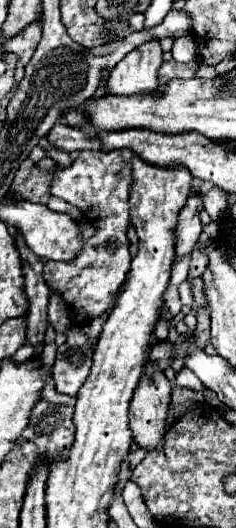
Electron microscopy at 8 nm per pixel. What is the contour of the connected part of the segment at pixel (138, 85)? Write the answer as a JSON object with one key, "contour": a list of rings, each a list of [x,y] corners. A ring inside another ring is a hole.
{"contour":[[[150,39],[132,49],[112,71],[106,85],[108,93],[134,95],[158,89],[156,73],[162,65],[162,49],[158,39]]]}

